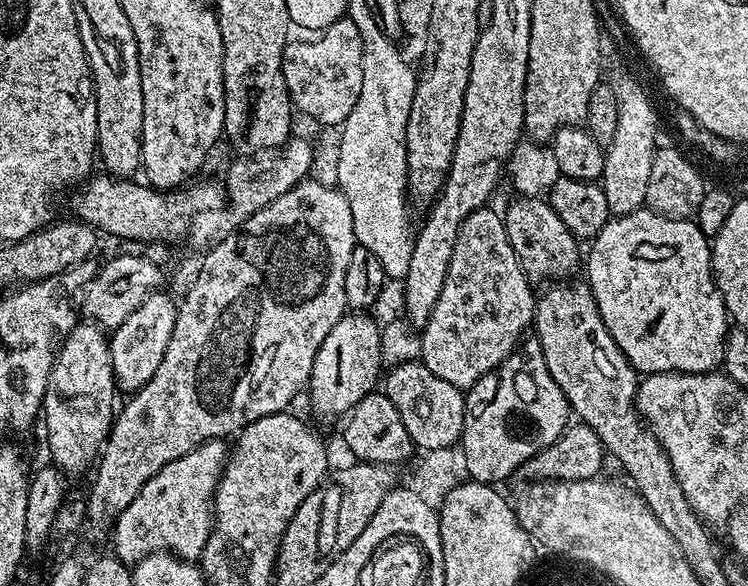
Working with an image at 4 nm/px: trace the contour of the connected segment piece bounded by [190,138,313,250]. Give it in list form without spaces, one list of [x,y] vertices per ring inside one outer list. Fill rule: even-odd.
[[[290,138],[281,148],[265,148],[253,151],[252,156],[244,156],[236,160],[228,168],[228,177],[222,180],[226,193],[226,203],[221,208],[198,214],[192,220],[190,240],[199,250],[207,250],[219,240],[224,240],[231,232],[235,232],[257,212],[274,198],[282,198],[295,184],[299,184],[312,171],[313,145],[304,140]]]

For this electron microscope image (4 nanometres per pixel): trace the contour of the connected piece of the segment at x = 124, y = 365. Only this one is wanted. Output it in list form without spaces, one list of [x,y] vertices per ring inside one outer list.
[[[157,290],[122,322],[111,333],[108,349],[112,359],[112,373],[116,379],[116,387],[121,393],[131,394],[137,392],[150,378],[154,378],[154,370],[162,363],[162,358],[166,354],[166,346],[170,346],[170,334],[174,334],[174,322],[176,321],[176,310],[178,304],[174,299],[164,293],[164,290]]]

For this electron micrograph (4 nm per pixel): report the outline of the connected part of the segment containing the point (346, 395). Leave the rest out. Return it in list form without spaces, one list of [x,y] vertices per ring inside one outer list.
[[[360,310],[349,311],[326,334],[326,342],[314,358],[312,376],[306,385],[306,396],[312,399],[312,408],[320,416],[340,416],[351,412],[362,398],[377,387],[381,379],[380,359],[381,325],[371,320],[371,315]]]

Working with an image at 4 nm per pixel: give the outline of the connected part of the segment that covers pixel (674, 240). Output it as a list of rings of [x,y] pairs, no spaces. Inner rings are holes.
[[[645,206],[634,210],[625,216],[612,216],[602,226],[600,233],[590,241],[589,250],[586,252],[586,268],[588,264],[588,277],[586,283],[592,289],[598,314],[602,314],[602,322],[606,324],[606,330],[614,342],[618,342],[618,350],[626,354],[632,367],[640,374],[651,374],[654,372],[715,372],[724,362],[724,342],[728,339],[730,331],[730,317],[728,307],[724,304],[722,294],[718,290],[716,280],[712,276],[712,249],[709,237],[702,234],[702,230],[696,225],[695,219],[677,218],[664,216],[661,212],[653,212]]]

